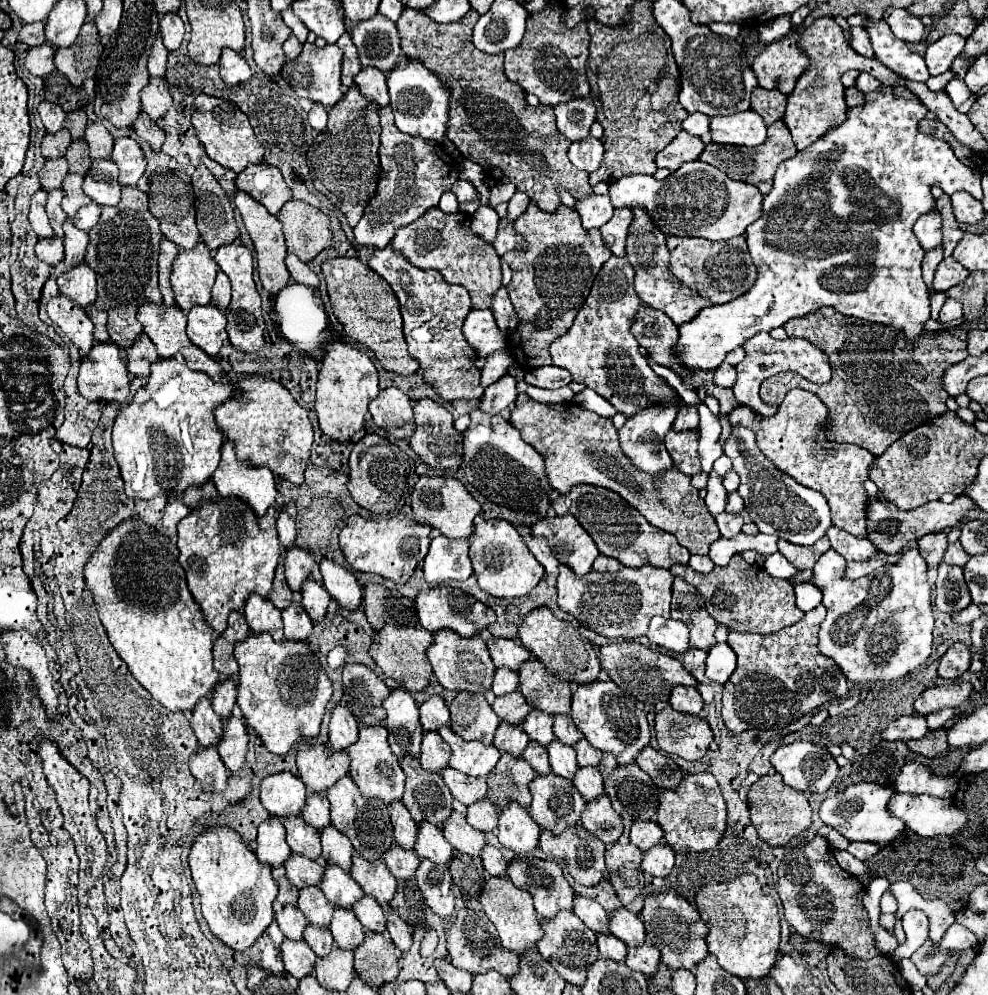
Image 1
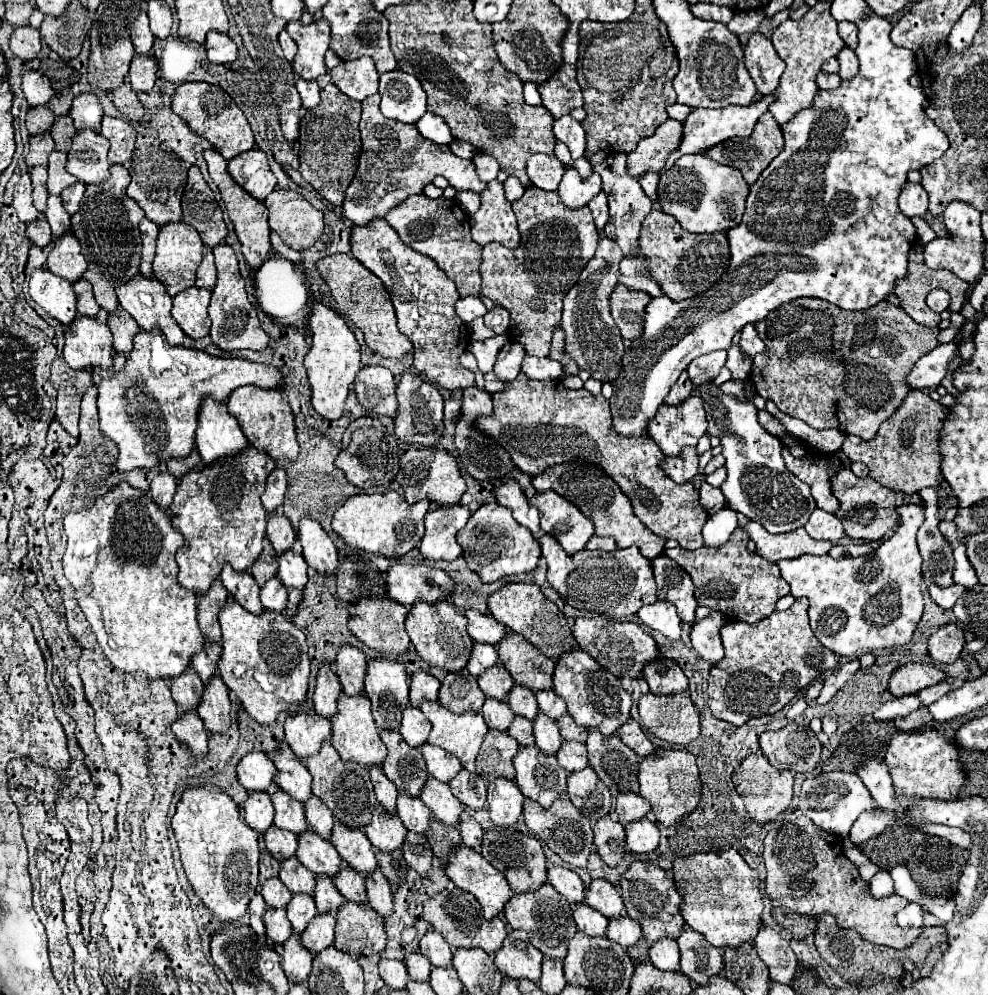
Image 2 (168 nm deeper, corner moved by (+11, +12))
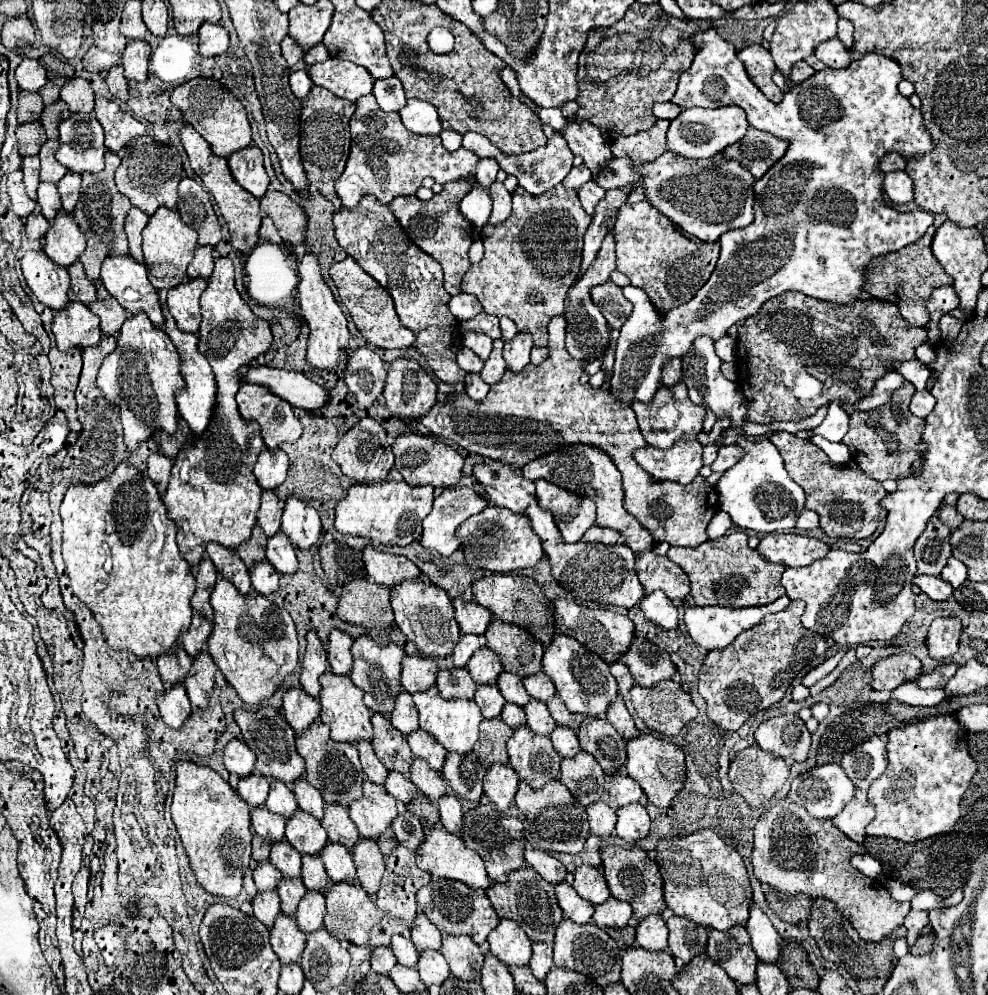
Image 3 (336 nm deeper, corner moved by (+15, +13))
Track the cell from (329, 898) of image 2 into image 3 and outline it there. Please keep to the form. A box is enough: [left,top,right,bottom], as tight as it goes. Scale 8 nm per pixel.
[302,856,328,894]

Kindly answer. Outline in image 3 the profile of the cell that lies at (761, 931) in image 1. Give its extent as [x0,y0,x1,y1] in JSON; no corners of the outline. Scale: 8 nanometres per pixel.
[656,828,752,932]

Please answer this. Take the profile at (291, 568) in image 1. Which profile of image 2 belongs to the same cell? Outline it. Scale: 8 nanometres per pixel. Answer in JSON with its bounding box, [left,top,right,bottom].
[266,511,296,553]

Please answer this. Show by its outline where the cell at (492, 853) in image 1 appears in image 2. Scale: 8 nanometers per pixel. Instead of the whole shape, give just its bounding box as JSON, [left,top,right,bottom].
[458,819,484,849]

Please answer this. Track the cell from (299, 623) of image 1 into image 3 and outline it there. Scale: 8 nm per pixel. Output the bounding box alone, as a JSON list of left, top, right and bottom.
[250,562,280,596]

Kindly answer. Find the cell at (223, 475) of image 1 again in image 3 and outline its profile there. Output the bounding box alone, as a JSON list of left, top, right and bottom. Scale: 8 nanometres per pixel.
[162,300,216,436]

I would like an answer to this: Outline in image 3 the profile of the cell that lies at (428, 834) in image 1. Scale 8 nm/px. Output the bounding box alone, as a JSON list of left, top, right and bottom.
[386,772,418,806]

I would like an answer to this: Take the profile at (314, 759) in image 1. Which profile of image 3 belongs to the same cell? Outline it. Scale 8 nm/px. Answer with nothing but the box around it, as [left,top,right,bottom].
[282,688,320,736]

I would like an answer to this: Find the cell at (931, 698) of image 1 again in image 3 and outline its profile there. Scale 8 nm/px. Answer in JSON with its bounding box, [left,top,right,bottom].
[872,654,922,690]

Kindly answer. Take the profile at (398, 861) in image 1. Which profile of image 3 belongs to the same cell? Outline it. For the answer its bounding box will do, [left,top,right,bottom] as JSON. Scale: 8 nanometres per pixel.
[350,782,396,840]

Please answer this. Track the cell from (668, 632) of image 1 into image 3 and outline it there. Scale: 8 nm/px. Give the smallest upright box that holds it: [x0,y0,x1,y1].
[638,590,678,630]

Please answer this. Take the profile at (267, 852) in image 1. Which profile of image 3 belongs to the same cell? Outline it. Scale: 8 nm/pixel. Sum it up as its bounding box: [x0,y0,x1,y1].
[236,772,268,808]

